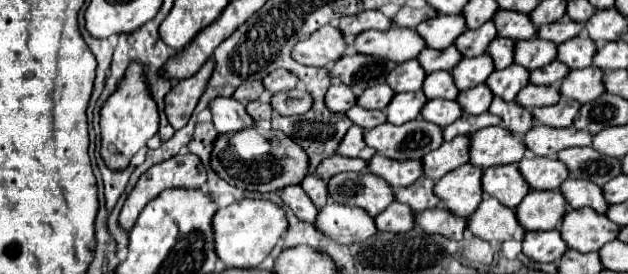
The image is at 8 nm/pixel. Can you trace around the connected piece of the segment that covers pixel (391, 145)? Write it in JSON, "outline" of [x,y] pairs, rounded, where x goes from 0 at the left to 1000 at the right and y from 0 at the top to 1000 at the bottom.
{"outline":[[[661,431],[639,460],[607,453],[578,489],[584,533],[626,584],[670,584],[680,555],[705,526],[705,474],[674,431]]]}

